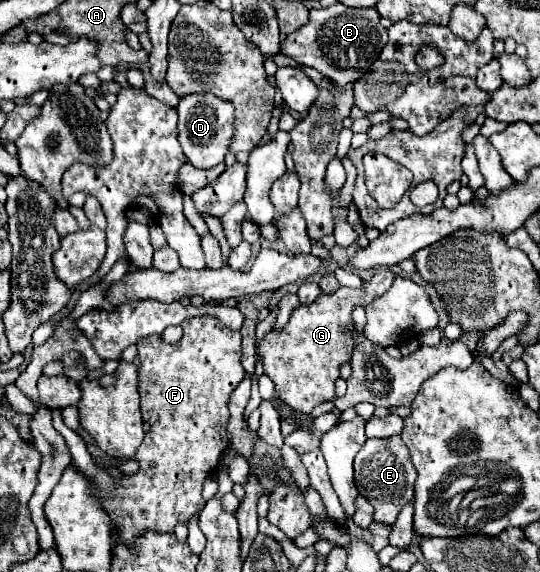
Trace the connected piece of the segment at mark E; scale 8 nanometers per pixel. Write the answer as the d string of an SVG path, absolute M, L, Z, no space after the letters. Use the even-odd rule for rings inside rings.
M400 436L366 440L366 444L354 458L354 482L358 492L374 506L374 522L394 524L404 502L412 500L414 496L414 480L416 470L408 458L408 448L404 446Z

